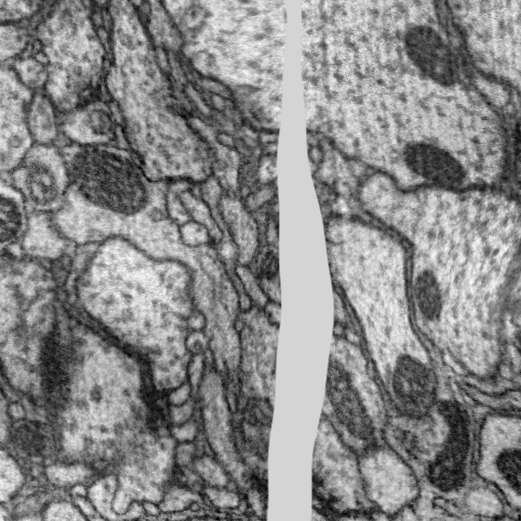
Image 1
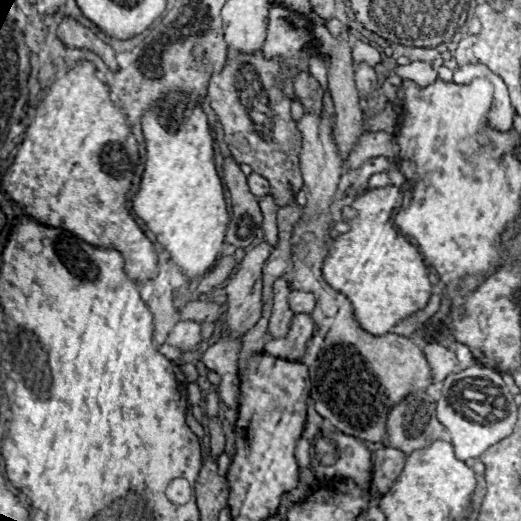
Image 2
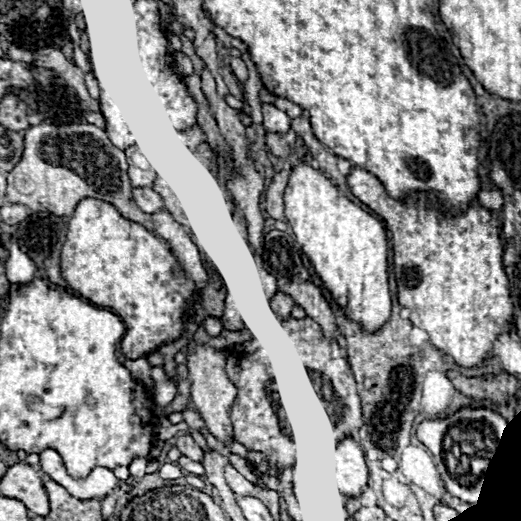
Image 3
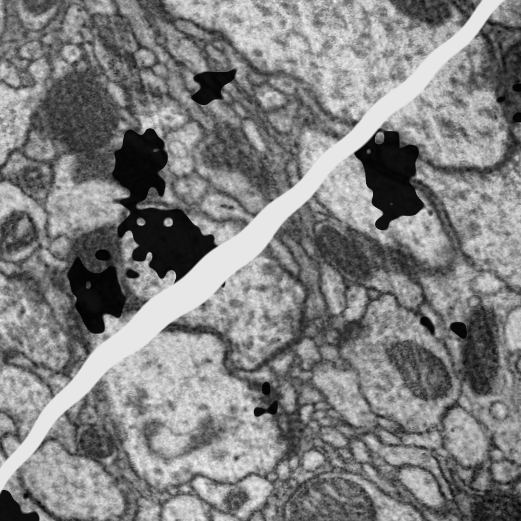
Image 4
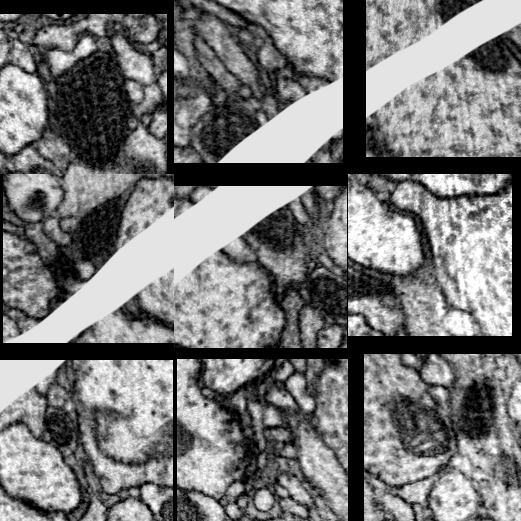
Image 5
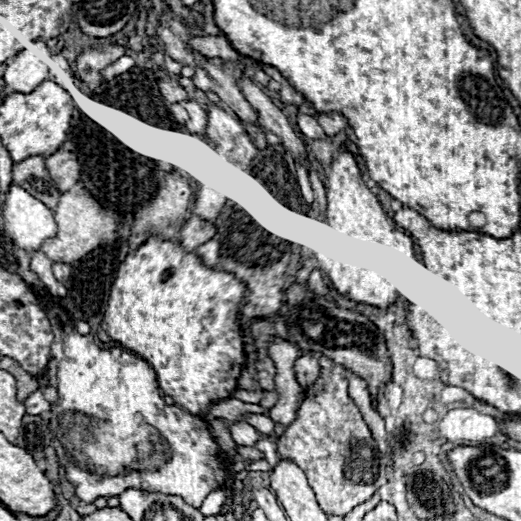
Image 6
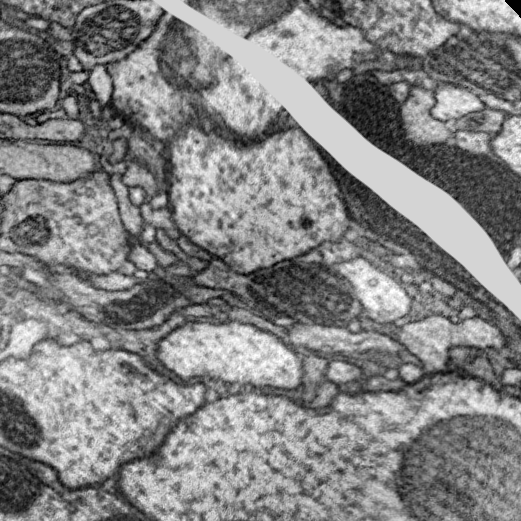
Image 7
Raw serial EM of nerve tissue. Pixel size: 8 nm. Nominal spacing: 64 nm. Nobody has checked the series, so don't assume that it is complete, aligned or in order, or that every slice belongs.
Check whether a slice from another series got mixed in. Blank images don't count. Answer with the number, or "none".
none

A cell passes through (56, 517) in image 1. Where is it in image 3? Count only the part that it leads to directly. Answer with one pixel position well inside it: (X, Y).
(22, 481)

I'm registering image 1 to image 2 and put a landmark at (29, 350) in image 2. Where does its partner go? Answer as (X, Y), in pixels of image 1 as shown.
(449, 73)

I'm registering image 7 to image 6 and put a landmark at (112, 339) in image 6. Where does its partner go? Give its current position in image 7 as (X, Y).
(289, 129)

